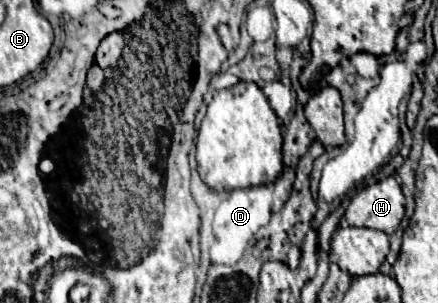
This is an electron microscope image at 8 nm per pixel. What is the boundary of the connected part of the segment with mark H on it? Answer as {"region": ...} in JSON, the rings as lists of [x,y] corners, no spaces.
{"region":[[[395,178],[363,188],[351,198],[345,212],[349,226],[365,226],[393,234],[405,216],[405,196]]]}

